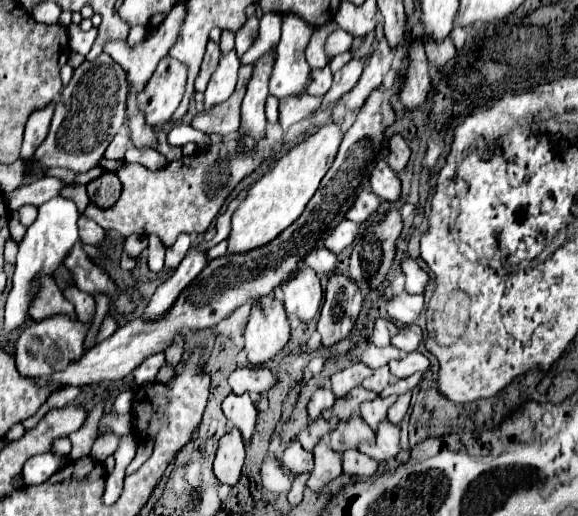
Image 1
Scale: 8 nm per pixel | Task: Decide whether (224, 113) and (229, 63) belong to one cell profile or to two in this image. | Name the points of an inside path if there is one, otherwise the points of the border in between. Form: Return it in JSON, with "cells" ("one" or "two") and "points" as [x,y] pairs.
{"cells":"two","points":[[203,108],[209,109],[210,107],[222,104],[223,102],[227,101],[227,98],[231,97],[231,94],[235,91],[240,66]]}

